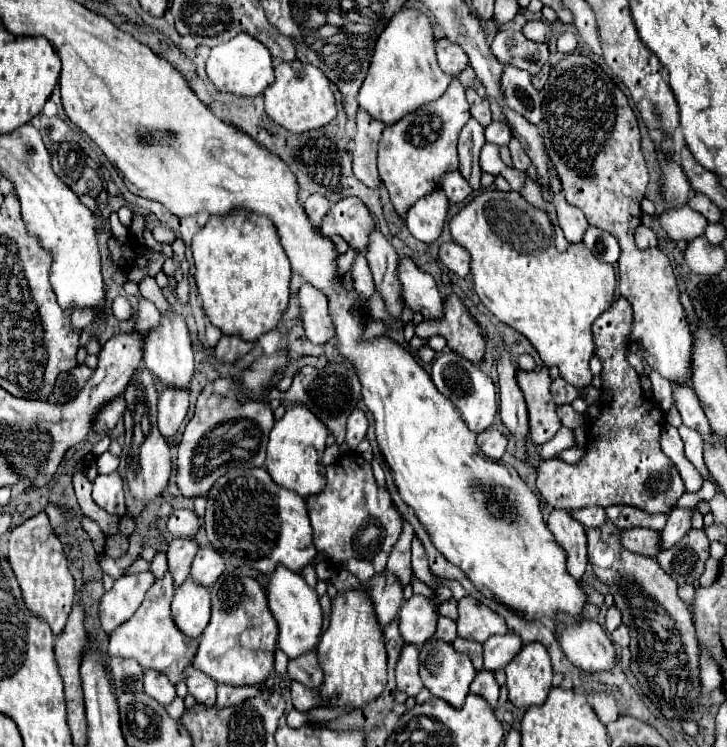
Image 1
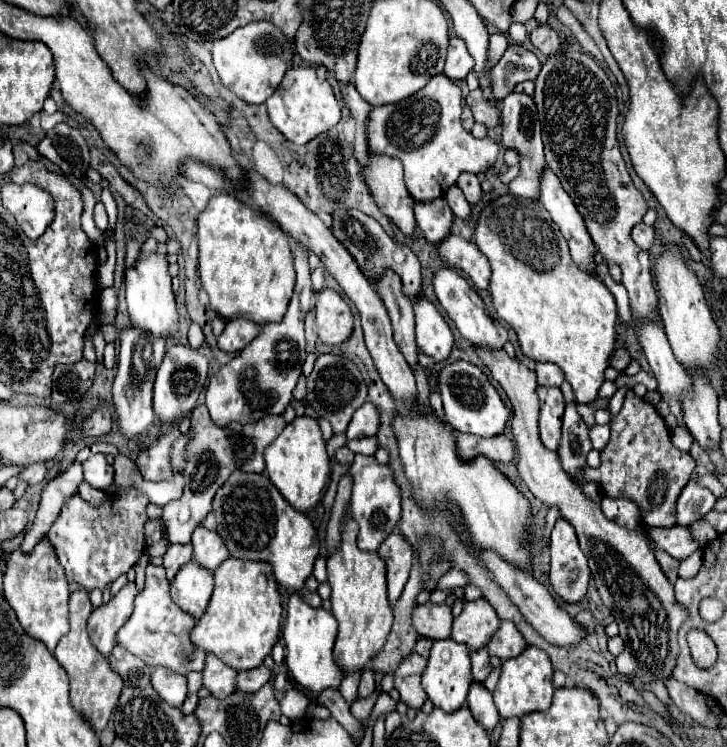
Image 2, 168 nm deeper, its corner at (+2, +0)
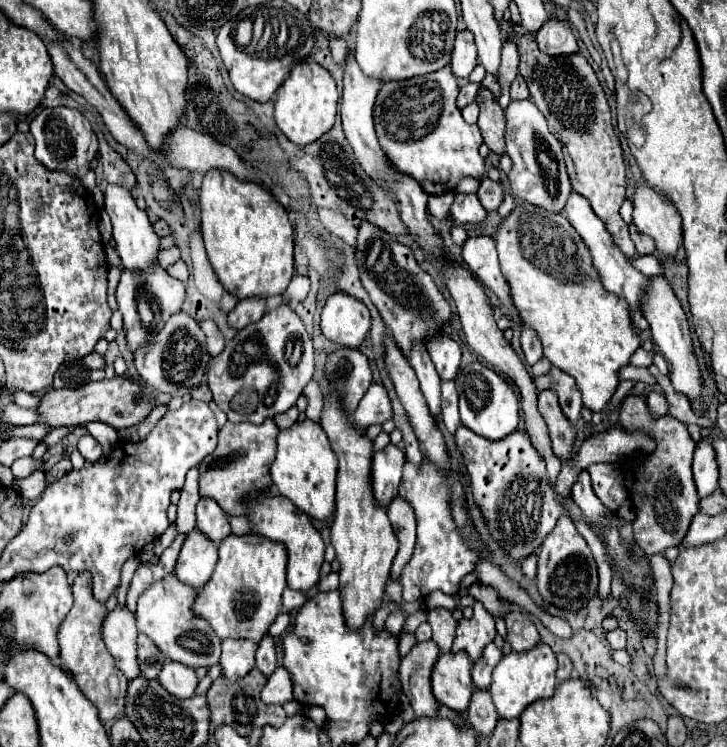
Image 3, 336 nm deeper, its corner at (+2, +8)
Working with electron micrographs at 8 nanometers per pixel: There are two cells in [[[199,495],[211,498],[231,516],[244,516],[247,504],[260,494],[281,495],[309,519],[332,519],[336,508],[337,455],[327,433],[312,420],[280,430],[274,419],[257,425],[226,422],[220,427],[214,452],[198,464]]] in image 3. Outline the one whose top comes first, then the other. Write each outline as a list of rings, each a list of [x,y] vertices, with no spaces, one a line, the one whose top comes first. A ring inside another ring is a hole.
[[[274,419],[257,425],[251,422],[226,422],[220,427],[214,452],[198,464],[199,495],[211,498],[231,516],[244,516],[247,504],[260,494],[273,494],[270,468],[276,458],[276,441],[280,429]]]
[[[305,419],[280,430],[276,441],[276,458],[270,468],[273,490],[291,501],[309,519],[326,521],[334,516],[337,471],[337,455],[327,433],[319,424]]]

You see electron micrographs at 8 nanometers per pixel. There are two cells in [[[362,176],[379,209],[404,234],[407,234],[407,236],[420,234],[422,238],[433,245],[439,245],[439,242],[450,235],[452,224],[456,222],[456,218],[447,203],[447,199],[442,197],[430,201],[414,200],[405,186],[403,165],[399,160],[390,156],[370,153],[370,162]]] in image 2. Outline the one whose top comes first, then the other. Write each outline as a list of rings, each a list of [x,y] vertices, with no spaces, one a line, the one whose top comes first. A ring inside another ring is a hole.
[[[370,153],[370,162],[362,176],[383,214],[407,236],[416,235],[413,212],[416,200],[405,186],[401,162],[390,156]]]
[[[445,197],[430,201],[415,201],[413,205],[417,234],[433,245],[439,245],[450,235],[456,222],[454,213]]]

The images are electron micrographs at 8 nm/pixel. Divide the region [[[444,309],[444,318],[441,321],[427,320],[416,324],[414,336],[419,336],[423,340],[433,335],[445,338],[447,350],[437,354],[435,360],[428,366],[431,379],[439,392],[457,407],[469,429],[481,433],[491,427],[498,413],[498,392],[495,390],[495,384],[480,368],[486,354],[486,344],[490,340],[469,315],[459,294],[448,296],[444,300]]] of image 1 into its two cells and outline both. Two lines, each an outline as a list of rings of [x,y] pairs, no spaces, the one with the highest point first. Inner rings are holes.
[[[459,294],[448,296],[444,300],[444,318],[441,321],[422,321],[416,324],[414,336],[423,340],[433,335],[446,340],[447,350],[455,351],[467,360],[480,365],[489,339],[469,315]]]
[[[444,350],[443,353],[437,354],[432,364],[428,366],[428,370],[439,392],[453,402],[469,429],[481,433],[491,427],[498,413],[498,392],[495,390],[493,380],[480,368],[480,365],[456,354],[455,351]]]

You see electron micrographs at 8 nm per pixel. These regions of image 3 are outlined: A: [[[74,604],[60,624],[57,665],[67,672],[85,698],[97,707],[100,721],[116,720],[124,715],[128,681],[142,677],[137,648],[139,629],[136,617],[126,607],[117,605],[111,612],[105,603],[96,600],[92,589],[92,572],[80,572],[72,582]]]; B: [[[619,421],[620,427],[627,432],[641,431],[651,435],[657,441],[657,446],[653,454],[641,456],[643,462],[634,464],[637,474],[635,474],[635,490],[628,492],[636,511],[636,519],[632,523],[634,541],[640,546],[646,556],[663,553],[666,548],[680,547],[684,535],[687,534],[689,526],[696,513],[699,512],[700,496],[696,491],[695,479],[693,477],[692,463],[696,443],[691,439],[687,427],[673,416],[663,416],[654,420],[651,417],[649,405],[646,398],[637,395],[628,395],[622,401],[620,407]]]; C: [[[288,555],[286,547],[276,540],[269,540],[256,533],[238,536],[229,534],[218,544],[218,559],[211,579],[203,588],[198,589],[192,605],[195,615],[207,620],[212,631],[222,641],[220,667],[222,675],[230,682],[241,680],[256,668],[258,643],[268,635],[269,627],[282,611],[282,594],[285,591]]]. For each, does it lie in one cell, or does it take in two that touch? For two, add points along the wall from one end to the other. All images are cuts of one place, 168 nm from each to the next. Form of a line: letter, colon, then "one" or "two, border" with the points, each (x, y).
A: two, border (108, 612), (101, 625), (102, 642), (110, 653), (113, 664), (128, 680)
B: one
C: two, border (222, 641), (225, 638), (253, 639), (257, 643)

